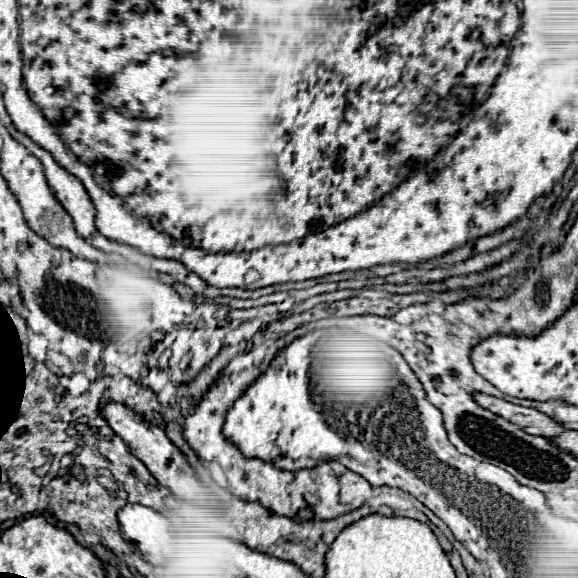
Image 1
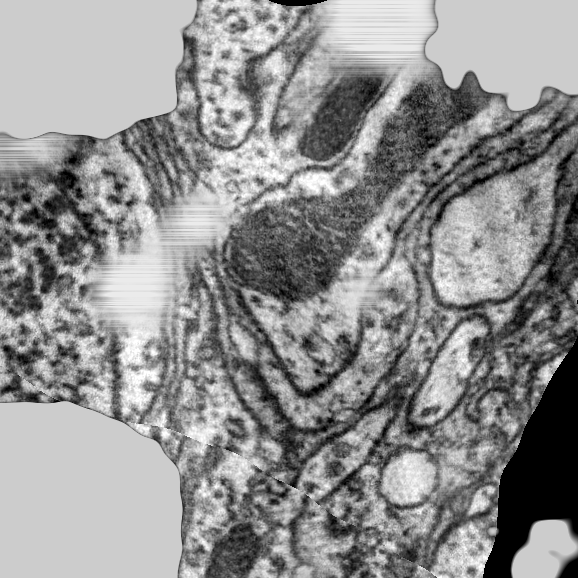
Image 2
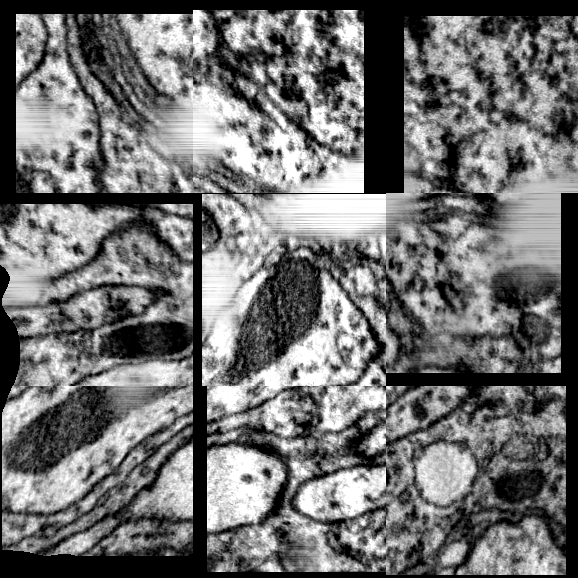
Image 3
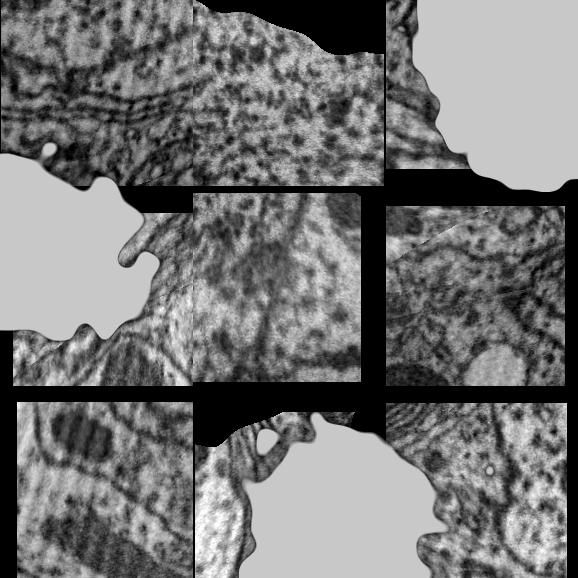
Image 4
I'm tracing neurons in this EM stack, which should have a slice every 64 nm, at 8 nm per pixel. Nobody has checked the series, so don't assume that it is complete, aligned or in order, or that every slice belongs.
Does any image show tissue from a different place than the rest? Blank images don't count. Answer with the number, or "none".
none

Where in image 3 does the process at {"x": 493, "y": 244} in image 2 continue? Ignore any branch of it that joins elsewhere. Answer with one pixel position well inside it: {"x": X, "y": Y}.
{"x": 231, "y": 483}

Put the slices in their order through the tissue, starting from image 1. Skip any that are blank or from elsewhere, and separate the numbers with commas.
1, 2, 3, 4

